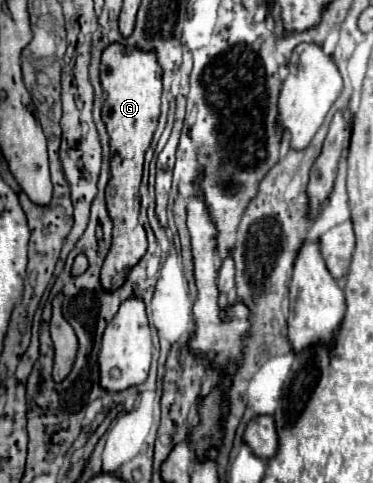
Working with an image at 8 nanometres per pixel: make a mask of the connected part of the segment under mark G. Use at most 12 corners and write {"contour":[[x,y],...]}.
{"contour":[[155,53],[101,55],[113,245],[101,287],[119,289],[147,251],[143,157],[161,103]]}

